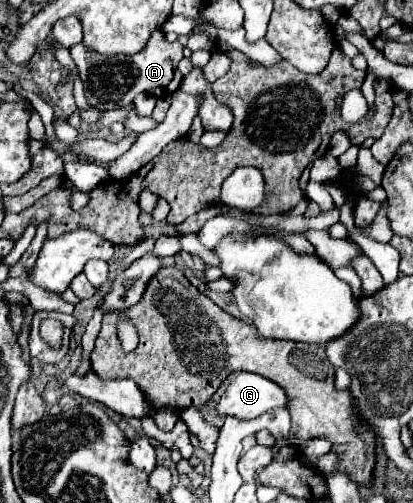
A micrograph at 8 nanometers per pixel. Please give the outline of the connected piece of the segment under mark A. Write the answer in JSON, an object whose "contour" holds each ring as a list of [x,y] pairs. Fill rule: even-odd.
{"contour":[[[154,31],[150,43],[146,43],[146,49],[132,57],[122,57],[122,55],[104,57],[94,51],[86,51],[86,47],[82,45],[72,47],[70,53],[74,63],[78,65],[88,103],[98,111],[106,111],[132,103],[138,93],[152,93],[156,97],[172,95],[184,79],[182,73],[178,71],[178,63],[184,57],[182,49],[184,47],[178,41],[170,43],[164,39],[162,31]]]}

